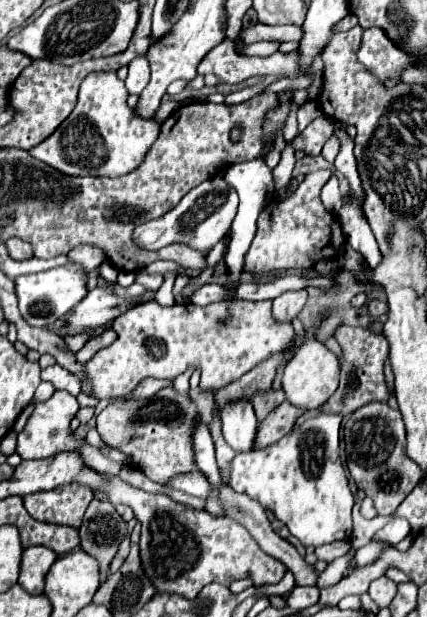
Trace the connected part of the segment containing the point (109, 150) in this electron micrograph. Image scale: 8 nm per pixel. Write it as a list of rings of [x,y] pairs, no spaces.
[[[95,72],[89,74],[81,88],[79,88],[79,102],[75,106],[75,110],[69,114],[69,118],[39,146],[31,148],[31,156],[49,164],[51,168],[69,174],[69,176],[121,176],[131,172],[133,168],[137,168],[141,164],[141,160],[145,158],[149,146],[155,142],[157,134],[159,134],[159,122],[153,120],[143,120],[141,116],[137,116],[135,108],[131,108],[127,104],[129,92],[125,88],[125,84],[115,76],[115,72]]]

